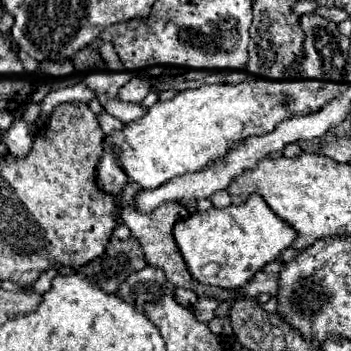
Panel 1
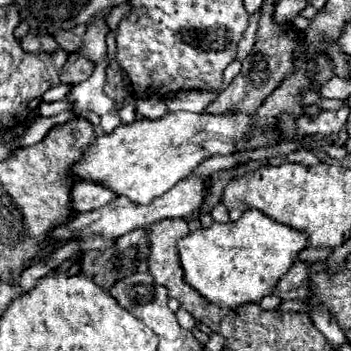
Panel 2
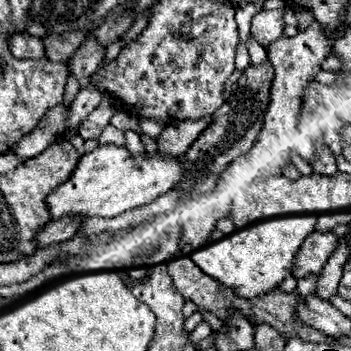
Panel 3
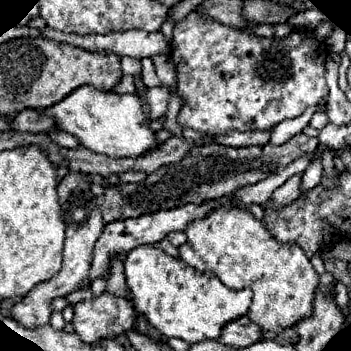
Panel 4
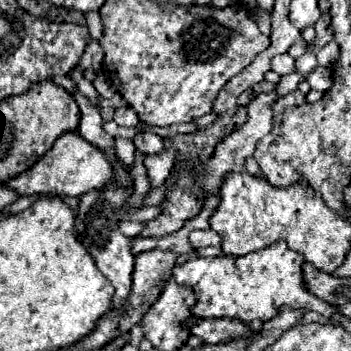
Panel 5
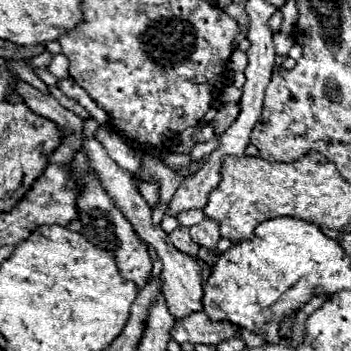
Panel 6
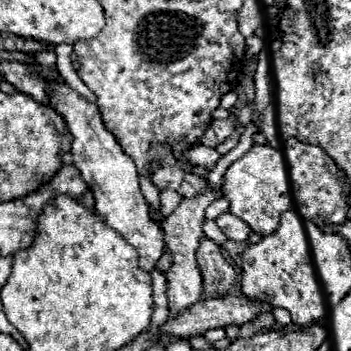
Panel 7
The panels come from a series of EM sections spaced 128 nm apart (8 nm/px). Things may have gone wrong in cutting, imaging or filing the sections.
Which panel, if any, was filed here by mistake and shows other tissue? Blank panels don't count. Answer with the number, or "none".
none

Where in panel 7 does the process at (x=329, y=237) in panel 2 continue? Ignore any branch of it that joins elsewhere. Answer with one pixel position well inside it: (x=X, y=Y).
(x=302, y=180)

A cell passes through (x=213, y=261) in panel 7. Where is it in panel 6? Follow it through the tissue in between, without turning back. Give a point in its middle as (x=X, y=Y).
(x=181, y=238)

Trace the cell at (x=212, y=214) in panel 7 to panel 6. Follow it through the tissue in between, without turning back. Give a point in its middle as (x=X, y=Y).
(x=189, y=218)

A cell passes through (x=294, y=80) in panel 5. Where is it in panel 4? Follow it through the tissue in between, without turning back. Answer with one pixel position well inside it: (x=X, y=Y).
(x=260, y=194)

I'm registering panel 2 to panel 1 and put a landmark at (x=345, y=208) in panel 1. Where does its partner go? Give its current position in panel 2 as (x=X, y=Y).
(x=341, y=215)

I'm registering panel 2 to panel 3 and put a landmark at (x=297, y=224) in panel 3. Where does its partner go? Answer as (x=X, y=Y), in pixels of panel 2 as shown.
(x=294, y=240)

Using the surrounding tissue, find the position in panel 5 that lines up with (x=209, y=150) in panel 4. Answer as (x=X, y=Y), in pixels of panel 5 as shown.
(x=188, y=133)

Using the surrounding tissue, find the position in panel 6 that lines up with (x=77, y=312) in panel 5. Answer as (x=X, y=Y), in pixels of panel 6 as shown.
(x=113, y=322)

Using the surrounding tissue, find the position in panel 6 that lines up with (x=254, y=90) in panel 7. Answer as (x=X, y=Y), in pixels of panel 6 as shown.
(x=238, y=103)

